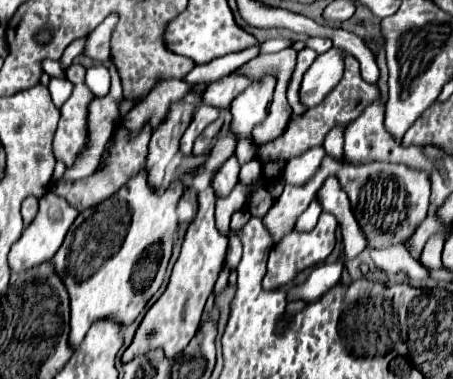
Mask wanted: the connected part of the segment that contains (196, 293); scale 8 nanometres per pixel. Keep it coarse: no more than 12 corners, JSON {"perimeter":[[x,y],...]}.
{"perimeter":[[215,191],[199,193],[169,285],[123,363],[177,357],[201,325],[227,255]]}

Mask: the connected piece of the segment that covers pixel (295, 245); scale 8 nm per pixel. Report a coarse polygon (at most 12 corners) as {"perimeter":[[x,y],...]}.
{"perimeter":[[321,213],[307,233],[293,231],[269,253],[263,289],[291,283],[325,261],[335,217]]}

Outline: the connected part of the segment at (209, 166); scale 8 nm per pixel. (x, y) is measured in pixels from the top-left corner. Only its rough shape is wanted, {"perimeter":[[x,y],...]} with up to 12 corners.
{"perimeter":[[220,132],[199,173],[217,171],[235,153],[233,133]]}

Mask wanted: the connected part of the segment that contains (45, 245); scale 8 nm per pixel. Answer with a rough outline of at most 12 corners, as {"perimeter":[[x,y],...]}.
{"perimeter":[[53,193],[9,251],[27,271],[53,259],[79,211]]}

